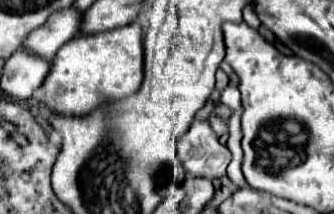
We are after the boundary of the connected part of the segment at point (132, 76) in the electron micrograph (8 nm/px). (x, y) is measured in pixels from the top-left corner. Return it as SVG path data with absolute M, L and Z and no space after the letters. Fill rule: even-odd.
M130 23L96 35L80 35L62 45L52 59L48 81L44 81L44 105L56 113L82 115L102 103L124 99L142 83L142 27Z

